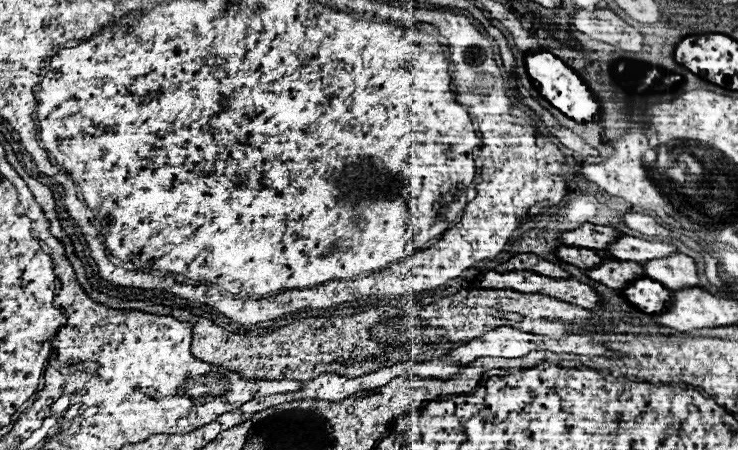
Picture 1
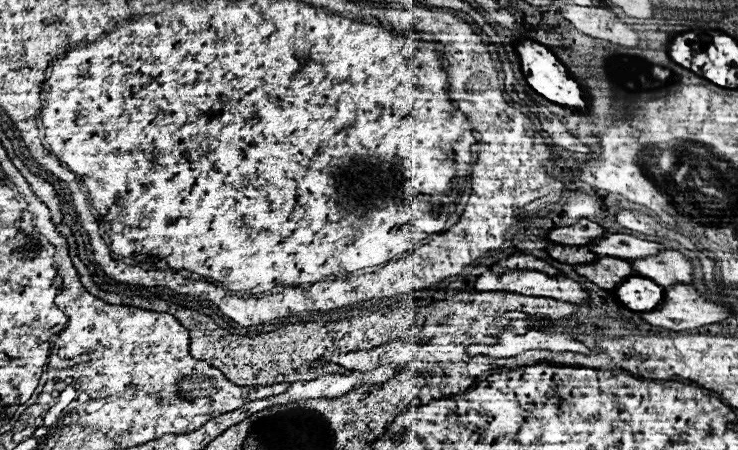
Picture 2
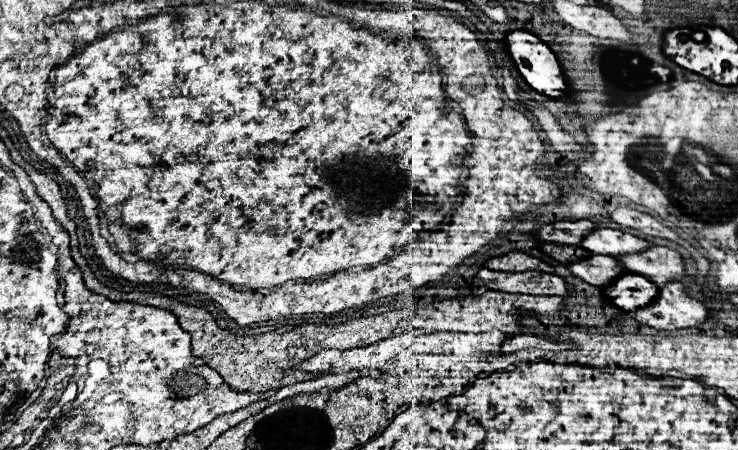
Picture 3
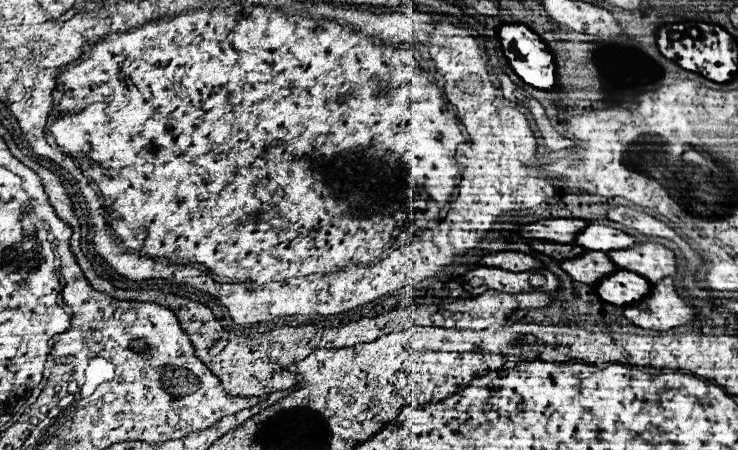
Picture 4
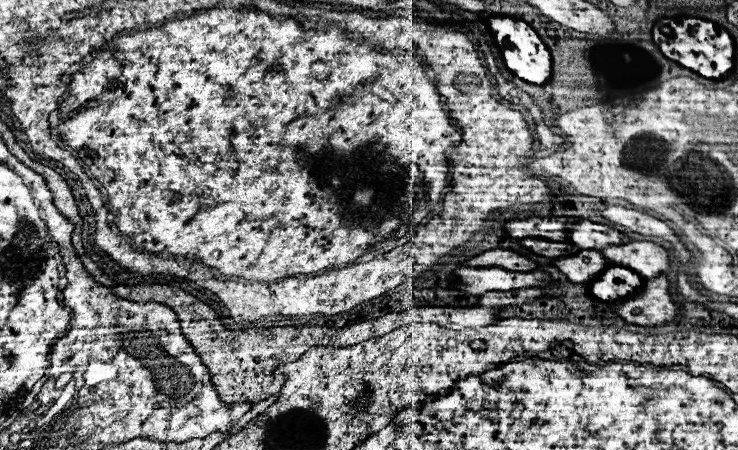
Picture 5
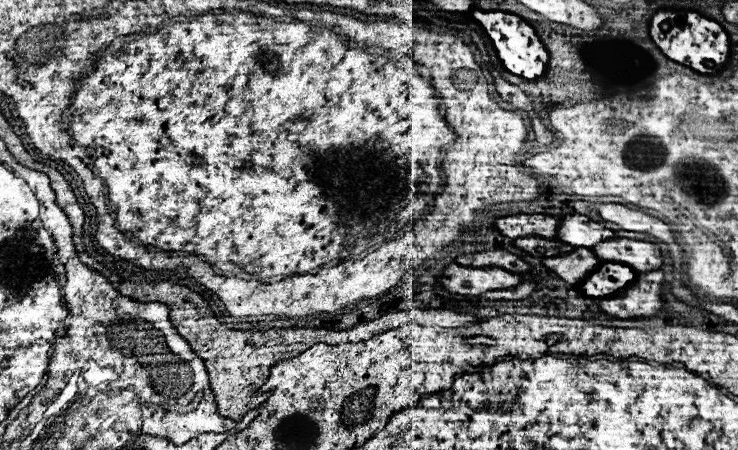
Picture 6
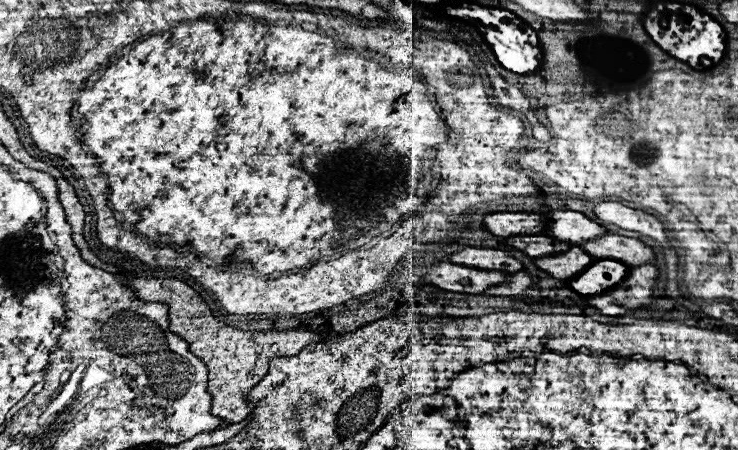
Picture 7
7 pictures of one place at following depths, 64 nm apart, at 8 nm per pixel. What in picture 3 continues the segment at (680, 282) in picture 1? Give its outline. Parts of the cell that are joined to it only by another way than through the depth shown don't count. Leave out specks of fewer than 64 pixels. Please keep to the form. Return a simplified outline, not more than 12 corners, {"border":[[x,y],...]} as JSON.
{"border":[[666,246],[618,256],[628,272],[660,288],[686,276],[682,256]]}

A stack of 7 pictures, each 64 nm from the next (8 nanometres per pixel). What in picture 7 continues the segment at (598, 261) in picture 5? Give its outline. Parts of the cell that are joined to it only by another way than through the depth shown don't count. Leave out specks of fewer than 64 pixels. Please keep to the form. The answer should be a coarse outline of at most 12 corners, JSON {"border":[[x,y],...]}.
{"border":[[580,246],[542,256],[536,266],[558,280],[574,280],[594,258]]}

